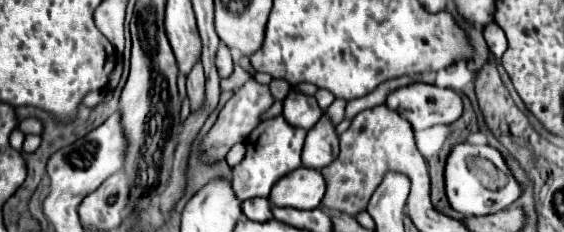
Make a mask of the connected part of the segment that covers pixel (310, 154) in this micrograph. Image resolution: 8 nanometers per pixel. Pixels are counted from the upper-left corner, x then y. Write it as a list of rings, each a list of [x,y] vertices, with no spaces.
[[[323,112],[321,122],[317,122],[317,126],[313,126],[313,130],[307,132],[303,156],[301,156],[303,166],[315,170],[329,166],[335,160],[333,142],[335,142],[335,126],[327,116],[327,112]]]

